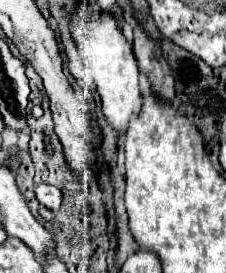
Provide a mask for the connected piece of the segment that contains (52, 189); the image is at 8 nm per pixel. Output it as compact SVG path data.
M38 184L36 186L36 198L42 206L50 208L52 212L58 212L58 208L62 204L62 192L52 184Z

